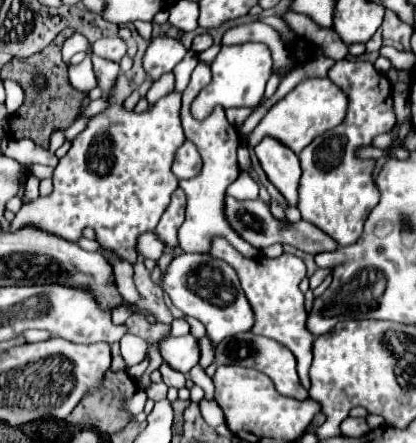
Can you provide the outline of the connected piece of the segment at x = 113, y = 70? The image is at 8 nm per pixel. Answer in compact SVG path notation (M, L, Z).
M93 54L93 68L95 68L95 74L97 74L97 84L101 86L103 94L109 92L109 90L113 90L113 86L115 86L115 82L120 73L119 64L105 62L103 58L97 58Z

